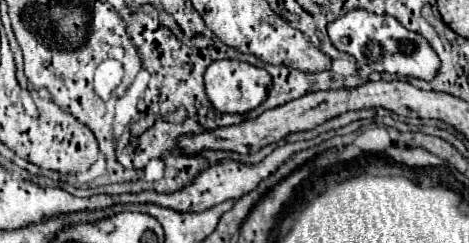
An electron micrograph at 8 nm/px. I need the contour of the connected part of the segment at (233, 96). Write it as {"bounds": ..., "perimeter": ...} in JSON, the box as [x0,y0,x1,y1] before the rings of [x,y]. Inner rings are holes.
{"bounds":[204,60,272,114],"perimeter":[[[216,60],[208,66],[204,74],[206,82],[206,94],[212,106],[218,112],[228,112],[228,114],[246,114],[254,108],[258,108],[268,94],[268,86],[272,84],[272,76],[258,66],[238,62],[238,60]]]}

